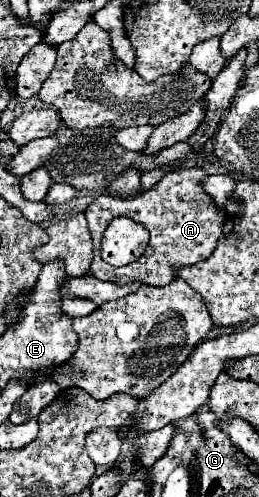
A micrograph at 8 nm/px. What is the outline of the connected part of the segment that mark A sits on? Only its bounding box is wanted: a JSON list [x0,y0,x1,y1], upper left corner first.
[85,167,225,285]

